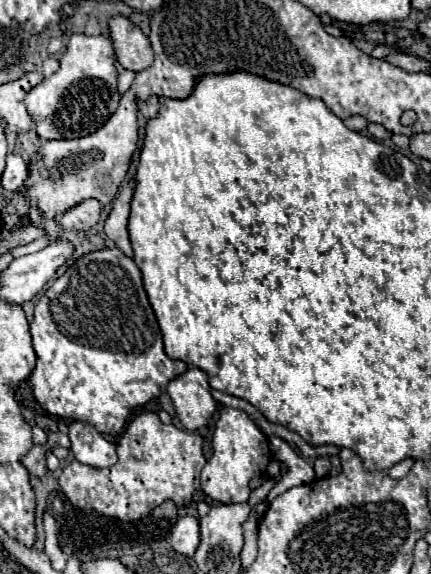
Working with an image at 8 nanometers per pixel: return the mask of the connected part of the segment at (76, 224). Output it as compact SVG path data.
M86 199L78 205L74 205L72 209L68 209L62 219L60 225L64 229L76 229L76 231L88 231L92 225L96 225L96 221L100 219L100 203L96 199Z

